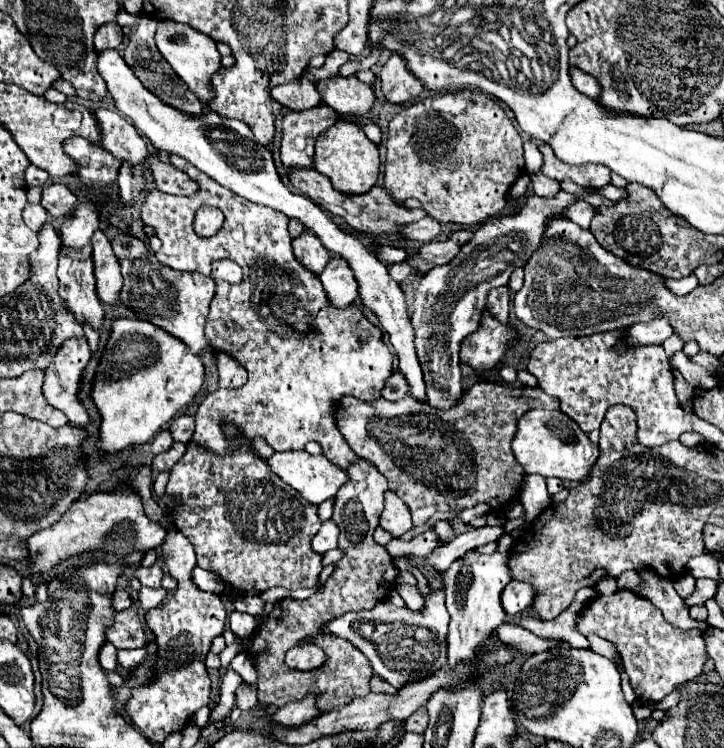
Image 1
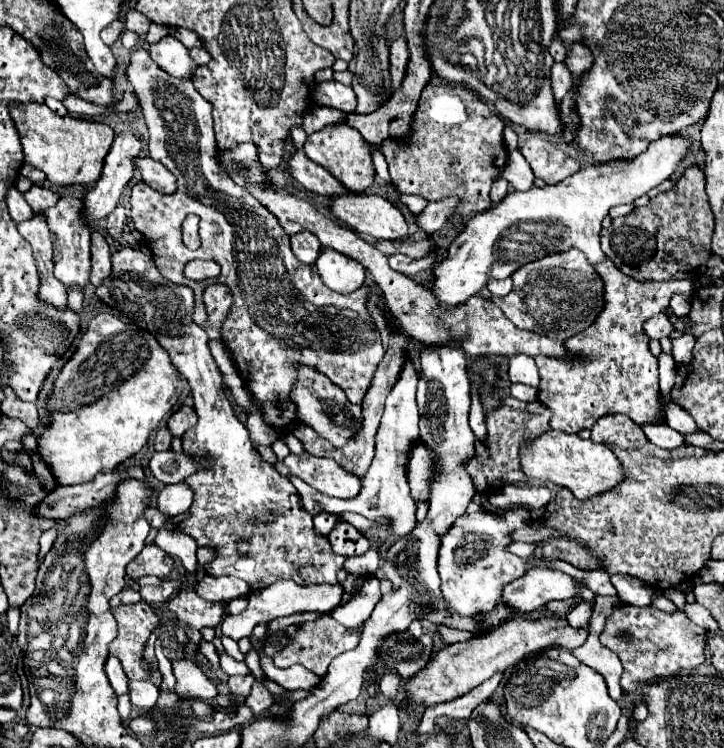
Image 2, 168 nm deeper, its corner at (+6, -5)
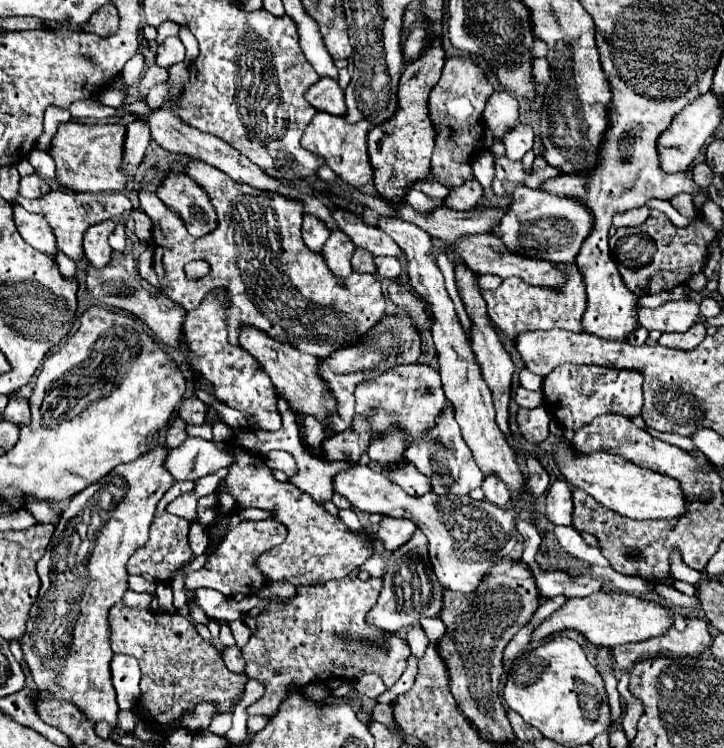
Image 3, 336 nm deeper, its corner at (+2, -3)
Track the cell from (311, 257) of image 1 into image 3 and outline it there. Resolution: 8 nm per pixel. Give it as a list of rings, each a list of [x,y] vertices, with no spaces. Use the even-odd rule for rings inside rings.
[[[306,213],[304,215],[304,223],[302,223],[302,239],[304,239],[304,243],[312,251],[318,253],[328,237],[330,237],[330,231],[328,231],[326,223],[322,219],[318,219],[316,215],[308,215]]]

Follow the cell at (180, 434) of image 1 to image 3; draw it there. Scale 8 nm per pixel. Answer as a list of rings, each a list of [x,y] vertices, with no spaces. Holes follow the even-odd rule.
[[[196,395],[194,397],[188,397],[182,401],[180,409],[178,409],[178,415],[186,421],[186,423],[192,423],[192,425],[204,425],[206,419],[208,419],[208,407],[206,403],[202,403]]]

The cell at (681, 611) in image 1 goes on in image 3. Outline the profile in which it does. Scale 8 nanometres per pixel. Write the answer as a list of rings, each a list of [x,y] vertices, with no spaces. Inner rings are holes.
[[[556,527],[554,529],[560,545],[564,547],[564,551],[568,551],[572,557],[576,559],[582,559],[586,563],[592,563],[592,565],[600,565],[600,567],[610,567],[608,559],[600,553],[600,549],[594,549],[590,547],[582,537],[580,533],[574,529],[574,527]]]

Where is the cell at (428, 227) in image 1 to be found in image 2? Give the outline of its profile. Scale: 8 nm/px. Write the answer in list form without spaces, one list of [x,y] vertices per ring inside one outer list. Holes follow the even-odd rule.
[[[452,199],[428,203],[426,209],[416,215],[418,229],[422,229],[424,233],[430,233],[430,235],[438,233],[446,225],[446,221],[450,219],[448,213],[452,213],[452,205],[456,205],[456,201],[452,201]]]

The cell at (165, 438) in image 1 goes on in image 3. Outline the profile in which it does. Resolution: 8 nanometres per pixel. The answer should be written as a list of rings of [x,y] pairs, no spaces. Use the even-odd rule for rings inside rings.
[[[176,417],[174,423],[170,425],[168,433],[166,433],[166,445],[168,445],[170,449],[174,449],[174,447],[178,447],[186,437],[188,437],[188,435],[186,435],[186,423],[184,423],[180,417]]]

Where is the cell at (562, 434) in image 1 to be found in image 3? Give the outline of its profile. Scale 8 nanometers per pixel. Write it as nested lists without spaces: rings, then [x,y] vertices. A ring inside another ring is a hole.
[[[566,443],[554,445],[554,461],[558,463],[566,483],[586,491],[598,503],[628,519],[672,519],[686,513],[686,495],[680,481],[668,475],[638,467],[626,459],[616,459],[616,455],[604,455],[604,451],[576,457],[574,447]]]

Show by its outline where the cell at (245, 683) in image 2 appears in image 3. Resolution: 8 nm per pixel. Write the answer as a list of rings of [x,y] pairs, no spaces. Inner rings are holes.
[[[236,645],[224,647],[224,649],[222,649],[222,659],[224,659],[224,665],[226,665],[232,673],[244,673],[244,659],[242,659],[240,647],[236,647]]]

